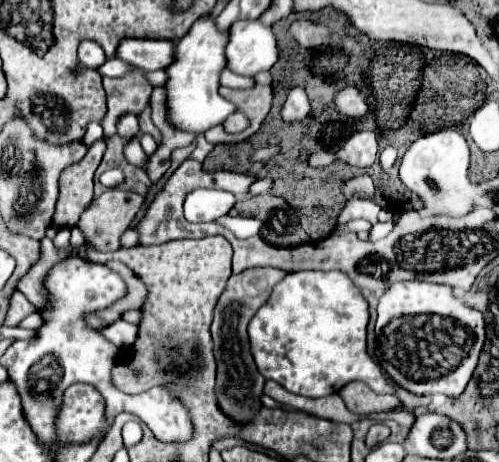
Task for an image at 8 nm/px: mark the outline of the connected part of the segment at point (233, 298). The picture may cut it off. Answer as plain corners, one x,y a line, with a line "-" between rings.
251,267
251,269
245,269
243,273
231,275
215,307
215,319
211,325
211,335
215,343
215,361
217,361
215,395
223,415
241,427
249,425
253,417
259,413
263,383
265,383
265,379
257,371
251,357
247,323
251,321
255,311
267,301
273,285
283,277
285,277
285,271
279,271
273,267

